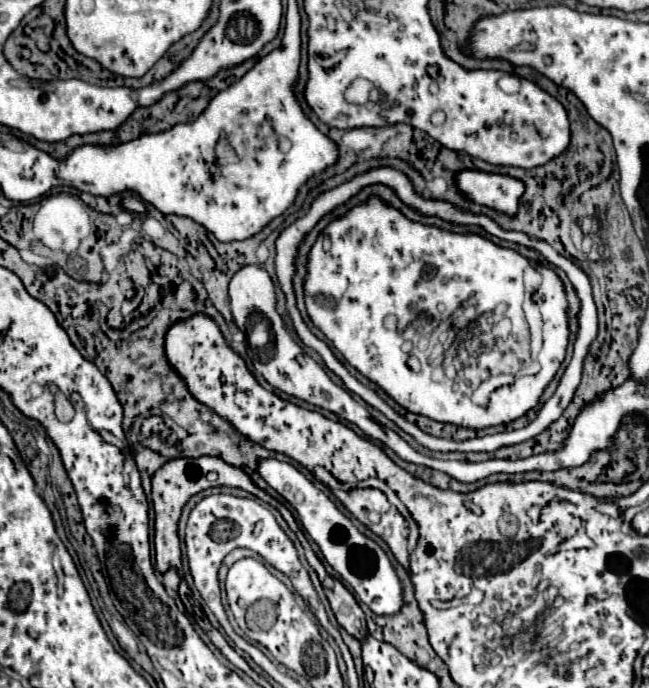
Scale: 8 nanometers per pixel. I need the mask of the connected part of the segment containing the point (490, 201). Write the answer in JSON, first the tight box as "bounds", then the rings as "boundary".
{"bounds":[454,169,526,217],"boundary":[[[460,169],[454,175],[456,189],[472,203],[484,205],[494,209],[496,213],[516,217],[520,197],[526,191],[524,181],[502,175],[502,173],[488,173],[478,169]]]}

